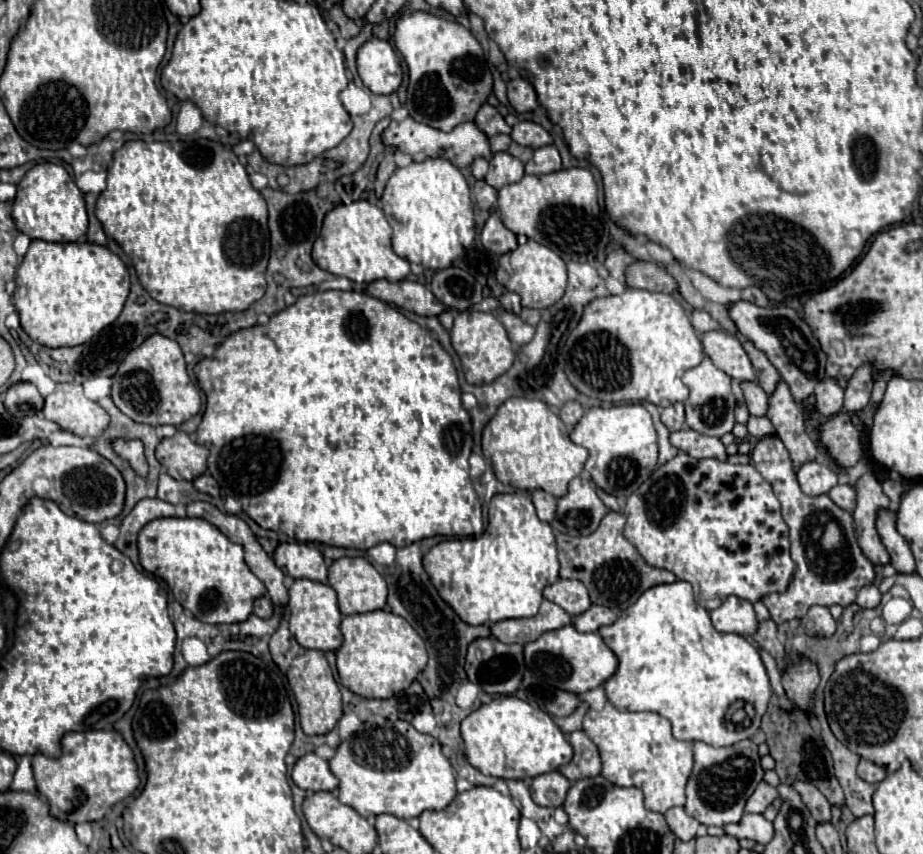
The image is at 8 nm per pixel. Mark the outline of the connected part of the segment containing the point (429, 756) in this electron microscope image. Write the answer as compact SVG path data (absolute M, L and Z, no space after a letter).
M385 720L381 726L365 722L359 732L339 744L335 756L329 760L329 766L339 778L341 804L355 808L363 818L371 814L393 814L397 818L409 820L425 810L443 810L457 796L453 766L443 756L441 744L433 736L417 732L409 722L403 720Z

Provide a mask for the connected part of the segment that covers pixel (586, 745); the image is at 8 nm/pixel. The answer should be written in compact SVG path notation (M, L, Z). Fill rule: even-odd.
M585 732L569 734L569 744L573 746L573 760L559 768L559 772L571 782L583 778L595 778L601 774L601 758L593 740Z

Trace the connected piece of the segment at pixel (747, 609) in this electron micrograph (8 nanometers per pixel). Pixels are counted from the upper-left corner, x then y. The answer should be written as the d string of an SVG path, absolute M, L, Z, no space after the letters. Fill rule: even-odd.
M737 596L725 598L725 602L717 610L711 610L709 616L719 632L735 632L743 636L757 630L757 618L751 602L745 602Z

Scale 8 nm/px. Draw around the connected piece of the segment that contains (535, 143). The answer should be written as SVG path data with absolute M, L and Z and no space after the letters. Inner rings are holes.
M519 122L517 126L513 126L513 132L511 132L511 138L521 144L521 146L529 146L529 148L541 148L541 146L547 146L547 144L553 144L553 138L549 136L549 132L535 124L535 122Z

